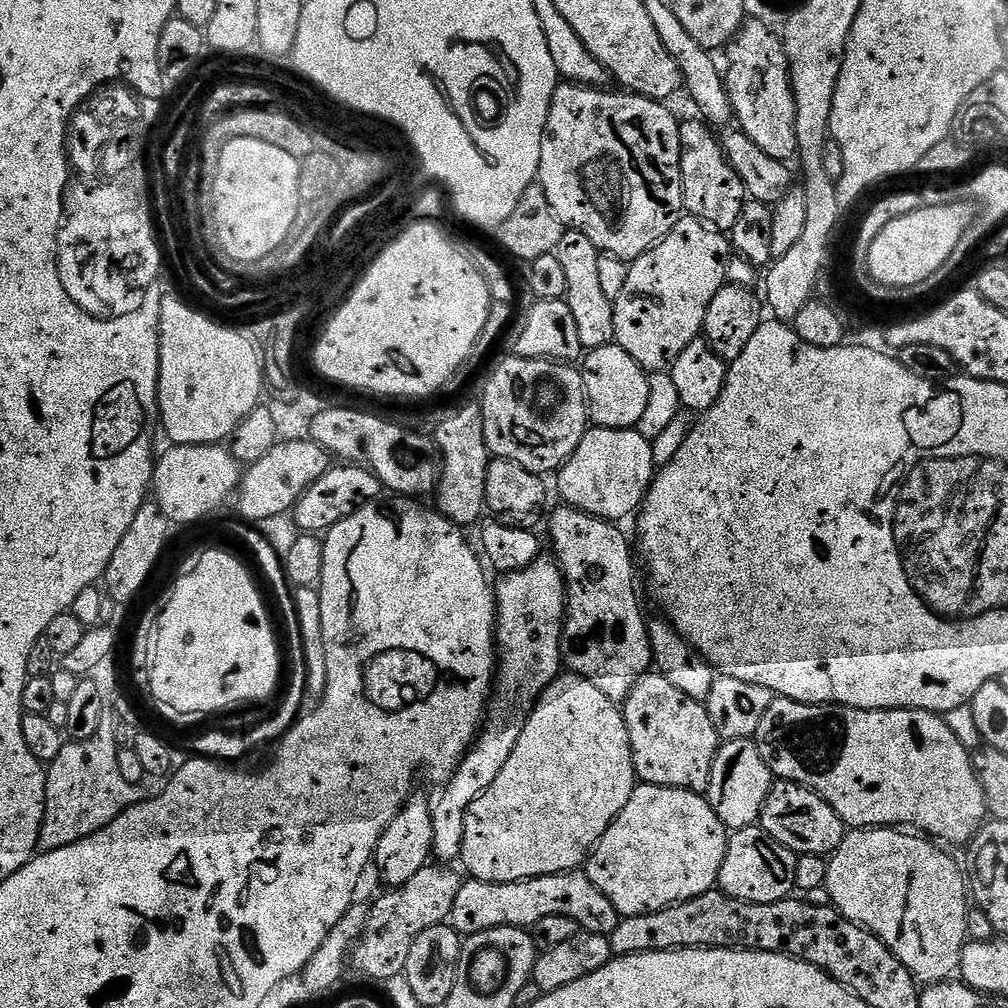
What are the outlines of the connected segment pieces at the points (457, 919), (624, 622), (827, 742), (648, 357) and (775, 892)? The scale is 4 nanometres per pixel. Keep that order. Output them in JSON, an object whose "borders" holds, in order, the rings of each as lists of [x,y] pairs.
{"borders":[[[[577,870],[505,884],[465,879],[458,890],[458,898],[454,898],[450,923],[461,937],[467,938],[482,930],[495,928],[528,930],[549,914],[562,914],[566,918],[574,918],[576,925],[583,931],[602,934],[609,938],[622,919],[618,910],[614,910],[610,898],[606,898],[606,894],[602,894],[602,890],[598,890],[598,886],[590,882],[587,871]]],[[[560,506],[548,520],[548,536],[556,547],[554,559],[564,572],[566,607],[564,633],[560,639],[560,655],[565,669],[573,676],[581,676],[606,694],[606,698],[623,702],[638,682],[653,667],[652,648],[648,641],[649,621],[640,609],[636,597],[636,568],[632,565],[634,548],[610,520],[586,514],[577,508]]],[[[776,698],[762,717],[754,739],[773,777],[817,792],[852,830],[911,826],[929,838],[964,846],[984,827],[989,815],[969,749],[954,738],[943,715],[934,712],[917,708],[862,710],[841,704],[803,704]]],[[[681,218],[646,254],[631,261],[626,274],[626,287],[614,301],[614,334],[615,344],[634,362],[638,362],[649,373],[671,369],[673,362],[690,346],[690,342],[701,339],[706,310],[710,310],[710,302],[714,302],[714,294],[722,290],[726,283],[726,266],[734,255],[729,237],[715,228],[703,224],[701,220]]],[[[759,826],[733,831],[728,838],[726,858],[722,862],[719,891],[725,892],[730,898],[745,900],[751,904],[773,904],[789,899],[796,886],[796,858],[797,853],[782,846],[782,842],[770,838],[770,834],[766,834]]]]}

